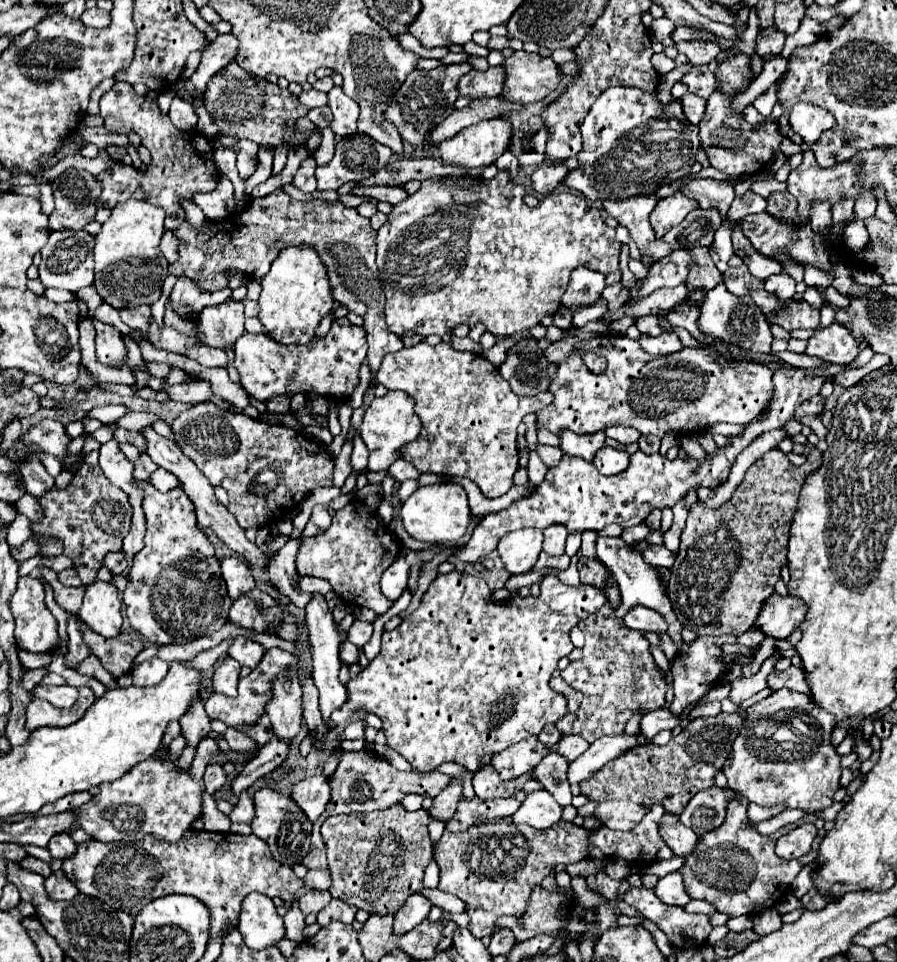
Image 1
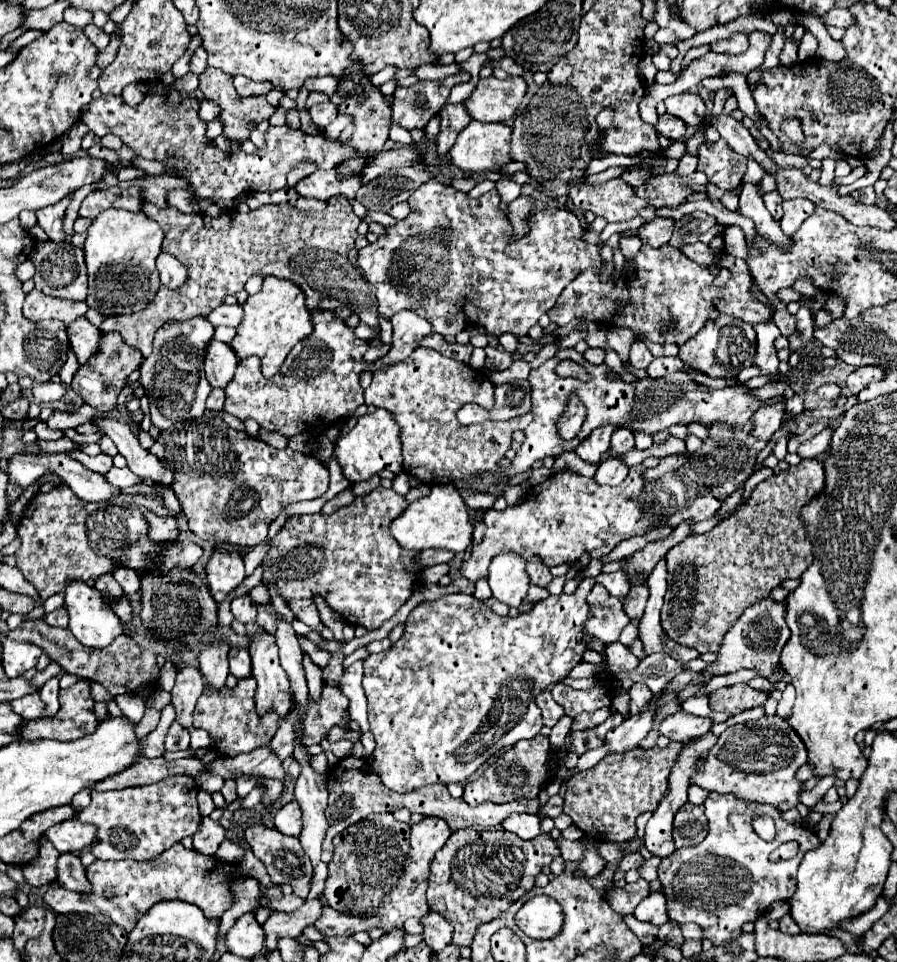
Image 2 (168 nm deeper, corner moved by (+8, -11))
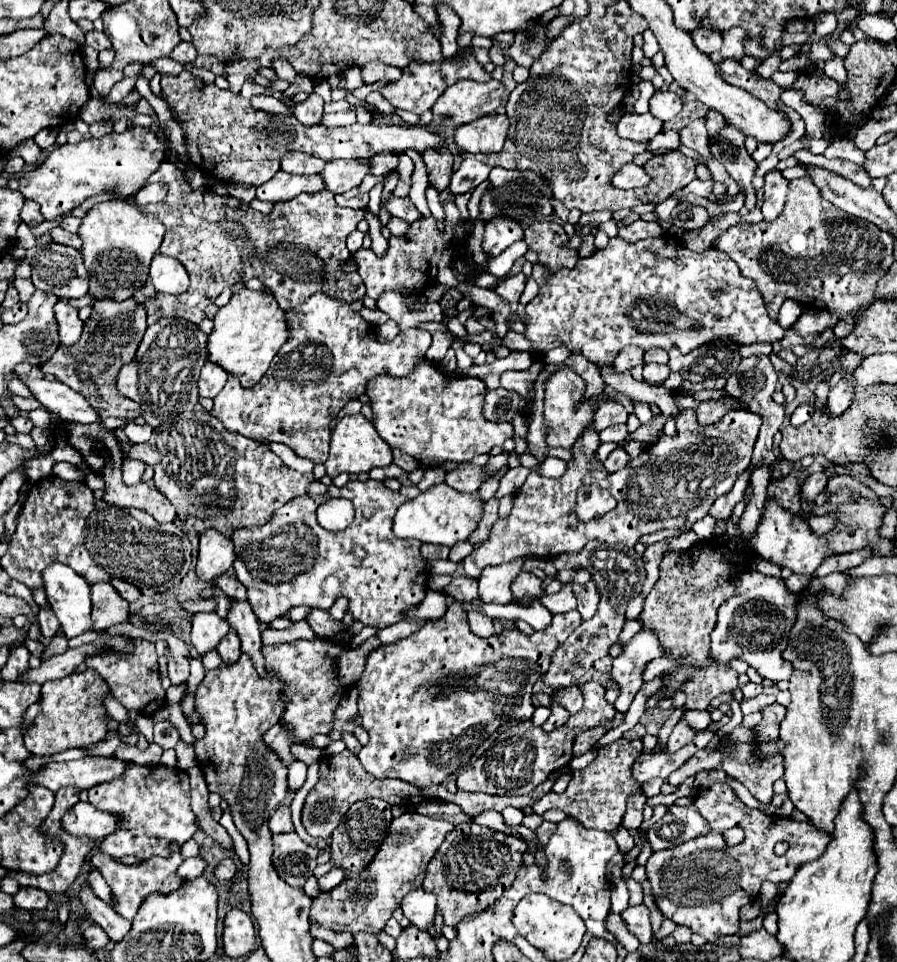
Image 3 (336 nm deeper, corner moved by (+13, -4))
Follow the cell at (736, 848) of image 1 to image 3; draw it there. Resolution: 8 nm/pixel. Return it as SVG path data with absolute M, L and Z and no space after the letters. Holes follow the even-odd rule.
M724 783L700 791L694 797L694 805L708 821L710 833L690 839L678 847L652 853L646 863L646 873L662 915L678 925L690 927L692 933L702 935L710 943L722 935L738 933L738 911L740 907L756 901L764 881L788 883L802 863L818 859L830 843L830 835L810 827L810 823L750 809ZM730 827L742 827L746 831L744 841L734 847L726 845L724 839L724 831ZM778 841L790 843L790 849L782 857L772 851Z

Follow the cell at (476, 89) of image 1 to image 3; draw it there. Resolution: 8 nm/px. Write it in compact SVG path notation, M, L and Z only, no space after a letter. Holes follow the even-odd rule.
M442 147L442 151L424 151L424 163L428 167L428 177L440 191L450 185L452 177L452 153Z

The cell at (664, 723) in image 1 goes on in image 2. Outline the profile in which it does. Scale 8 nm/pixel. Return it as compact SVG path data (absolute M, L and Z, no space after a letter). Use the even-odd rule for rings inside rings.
M683 710L667 716L661 724L659 724L659 734L667 736L673 742L689 742L695 740L703 734L707 734L713 726L711 718L699 718L693 714L687 714Z

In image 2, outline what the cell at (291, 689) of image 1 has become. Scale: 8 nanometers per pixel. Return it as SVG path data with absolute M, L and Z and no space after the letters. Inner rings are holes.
M267 632L251 636L249 654L251 654L253 676L257 680L255 702L259 714L273 710L275 714L279 714L279 718L285 718L285 714L291 708L291 690L289 690L289 678L279 664L275 638Z

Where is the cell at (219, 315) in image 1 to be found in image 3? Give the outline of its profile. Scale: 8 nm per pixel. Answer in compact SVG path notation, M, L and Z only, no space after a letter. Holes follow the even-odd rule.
M206 361L202 367L202 373L200 373L200 379L198 379L200 395L214 399L222 391L226 379L228 379L228 373L222 371L222 367L218 367L218 363Z

